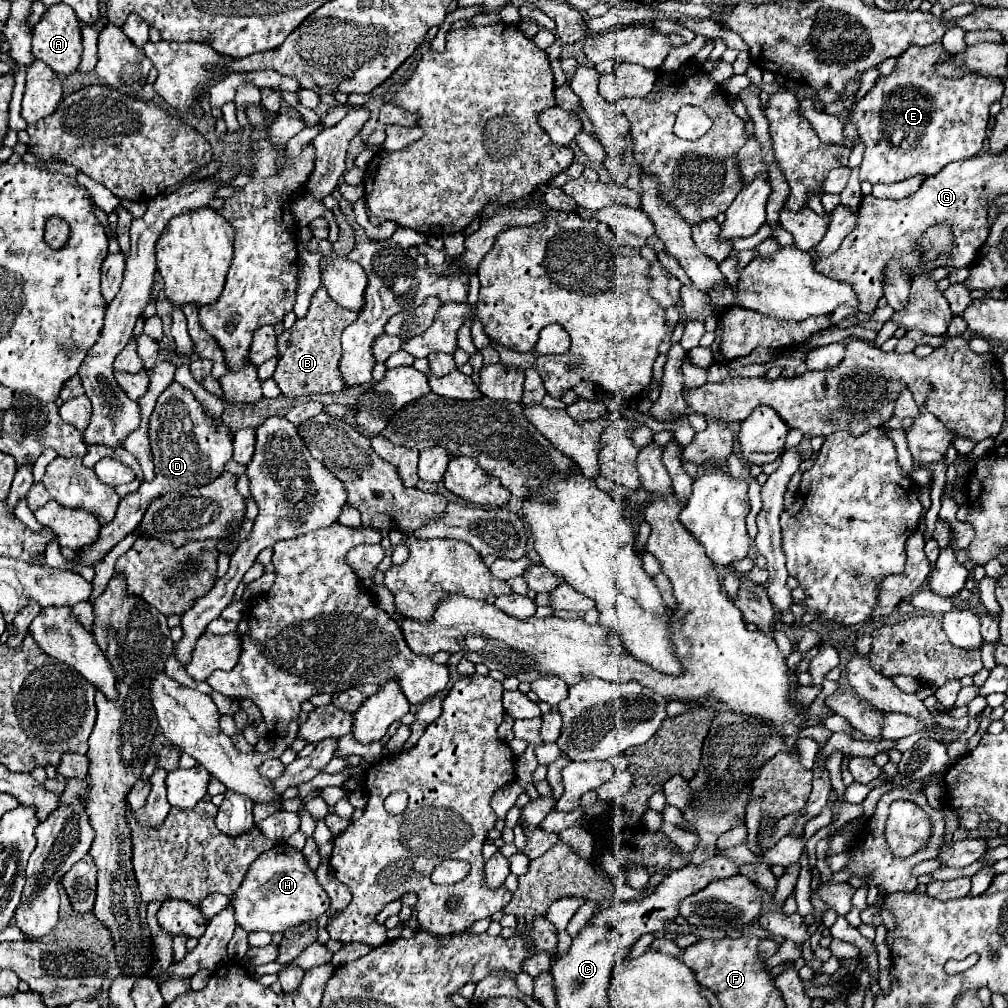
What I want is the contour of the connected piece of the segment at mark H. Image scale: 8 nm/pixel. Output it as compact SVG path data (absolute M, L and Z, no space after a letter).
M275 844L269 852L263 852L263 856L251 864L243 884L231 896L231 902L235 908L237 926L241 926L245 932L265 930L271 934L317 920L331 906L331 898L317 882L315 872L309 868L301 850L295 850L289 844Z

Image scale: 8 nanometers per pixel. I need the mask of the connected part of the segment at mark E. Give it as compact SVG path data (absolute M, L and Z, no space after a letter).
M941 42L931 46L913 46L913 50L905 50L893 68L893 72L885 78L879 78L875 88L855 104L853 120L857 124L857 132L865 142L865 154L861 162L859 180L877 182L899 182L907 180L915 174L933 176L949 162L973 158L987 136L989 122L989 106L1003 96L1003 84L993 76L963 76L963 78L945 78L933 70L933 64L947 60L951 56Z

